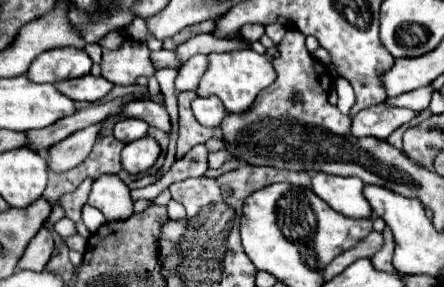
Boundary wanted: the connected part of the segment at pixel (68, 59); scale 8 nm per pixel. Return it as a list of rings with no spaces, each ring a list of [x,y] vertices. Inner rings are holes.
[[[54,48],[42,52],[32,60],[26,76],[32,82],[62,82],[90,74],[92,60],[84,50],[78,48]]]

